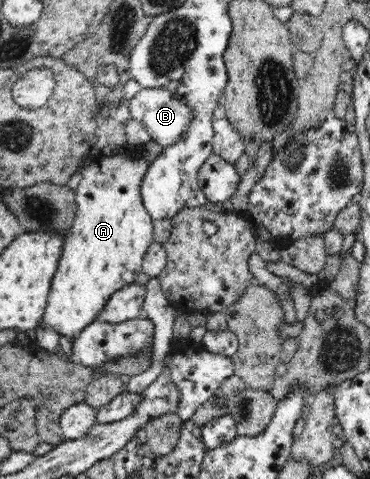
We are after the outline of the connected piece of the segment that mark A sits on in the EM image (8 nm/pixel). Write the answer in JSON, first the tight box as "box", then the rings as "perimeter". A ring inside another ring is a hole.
{"box":[41,147,154,340],"perimeter":[[[131,147],[122,156],[103,155],[96,151],[89,156],[88,165],[82,171],[82,178],[75,190],[75,220],[64,238],[45,314],[41,318],[41,327],[49,327],[57,332],[58,336],[67,336],[72,340],[88,324],[96,320],[113,293],[135,283],[135,278],[142,270],[144,254],[154,242],[153,219],[141,198],[141,184],[148,168],[149,162],[140,154],[139,147]]]}

